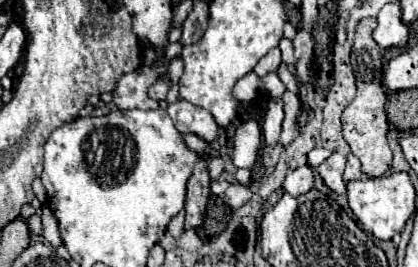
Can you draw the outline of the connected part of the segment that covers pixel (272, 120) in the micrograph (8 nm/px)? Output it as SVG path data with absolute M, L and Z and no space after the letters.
M275 99L275 107L271 107L269 103L269 109L273 111L267 111L265 113L265 121L263 121L263 137L265 137L265 143L267 145L275 145L279 141L279 135L281 135L281 123L283 123L283 111L277 111L281 109L281 101Z

